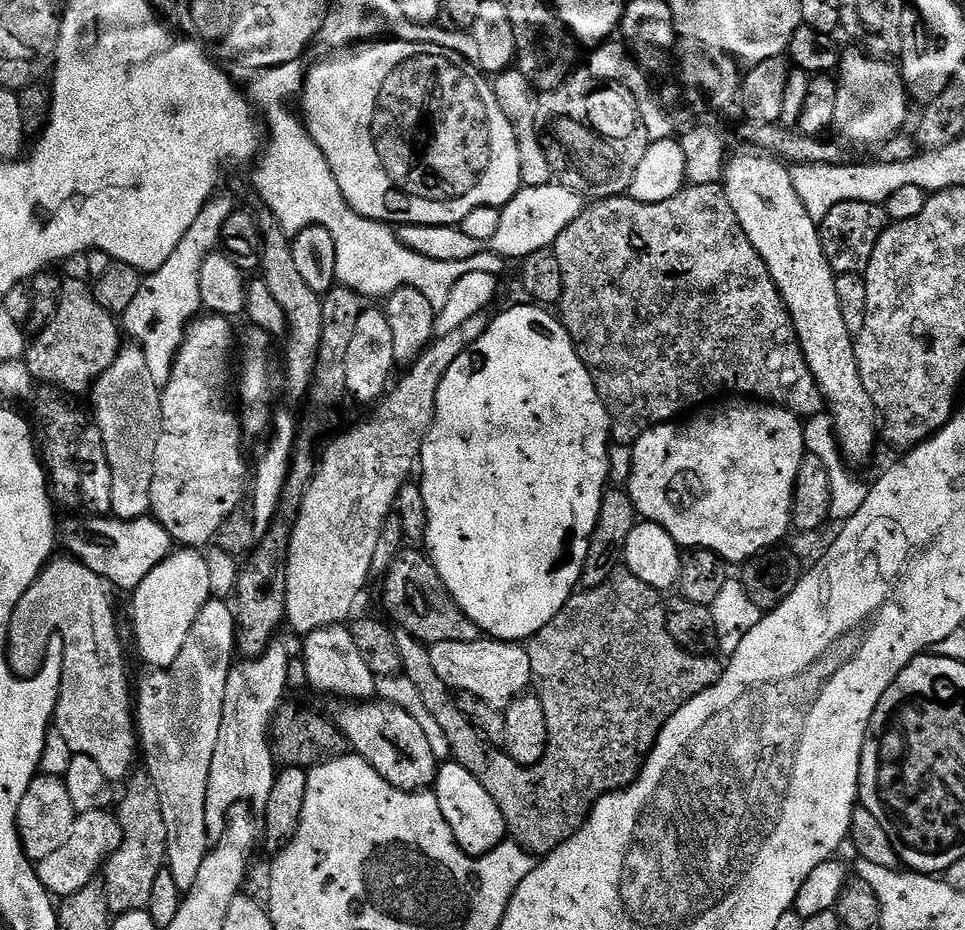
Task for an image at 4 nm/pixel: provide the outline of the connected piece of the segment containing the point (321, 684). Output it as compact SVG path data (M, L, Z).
M344 626L320 628L303 637L304 651L302 657L306 666L308 683L312 688L325 692L328 696L344 696L348 702L367 702L376 696L377 677L366 666L358 646L354 646L351 631Z

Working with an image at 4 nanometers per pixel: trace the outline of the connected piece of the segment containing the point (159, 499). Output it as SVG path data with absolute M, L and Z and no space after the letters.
M200 314L188 326L188 331L184 333L184 341L178 350L176 360L170 370L170 378L162 386L160 394L160 433L158 434L158 446L154 450L154 482L150 482L150 515L153 520L157 520L167 532L172 535L173 541L177 545L185 548L203 549L203 544L208 544L217 539L220 534L222 522L234 514L234 510L245 503L246 493L250 488L250 464L244 461L244 440L245 433L242 431L242 420L232 409L232 404L228 401L228 383L234 380L234 364L232 368L232 324L233 321L226 316L213 314Z

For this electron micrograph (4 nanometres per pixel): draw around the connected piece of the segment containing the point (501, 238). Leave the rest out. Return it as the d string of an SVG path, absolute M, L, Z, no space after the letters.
M558 182L533 188L521 187L519 194L500 209L498 230L494 230L490 241L491 251L505 258L513 256L516 262L520 262L534 254L534 250L552 248L562 230L566 230L566 226L570 226L585 207L585 197Z

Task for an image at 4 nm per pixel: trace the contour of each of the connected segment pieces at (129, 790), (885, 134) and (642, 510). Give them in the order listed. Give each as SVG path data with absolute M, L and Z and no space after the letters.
M136 770L128 777L123 788L125 796L120 800L120 809L114 812L122 830L122 840L118 850L108 857L102 869L106 902L114 914L147 909L154 878L158 878L168 859L166 818L162 818L158 786L154 786L146 770Z
M852 52L841 55L838 65L838 83L834 102L835 131L840 131L848 140L891 140L901 131L908 120L910 96L902 79L902 72L884 58Z
M728 398L708 407L700 410L705 410L705 412L697 411L695 413L697 416L692 421L684 418L679 422L658 424L656 427L643 432L636 439L635 444L631 445L630 448L630 452L632 452L632 473L628 476L626 491L633 506L636 507L637 517L643 518L647 523L662 526L662 530L666 530L666 534L670 534L670 538L674 538L674 542L679 544L681 549L705 548L714 554L718 554L721 560L729 565L740 566L753 558L759 557L762 554L759 552L764 552L767 548L770 548L769 550L775 549L775 544L792 528L792 491L798 478L798 466L802 466L802 458L806 454L804 424L801 417L786 411L785 408L778 408L776 405L767 402L753 402L748 398Z

